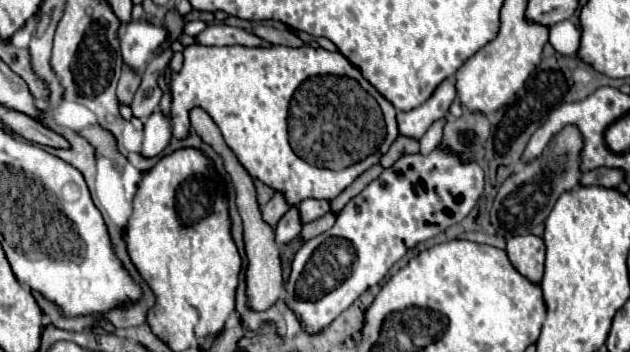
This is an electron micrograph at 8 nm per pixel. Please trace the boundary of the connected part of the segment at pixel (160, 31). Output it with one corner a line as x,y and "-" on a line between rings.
142,18
126,26
122,34
120,34
120,44
124,54
124,64
142,72
150,54
166,40
168,32
164,26
156,26
154,20

